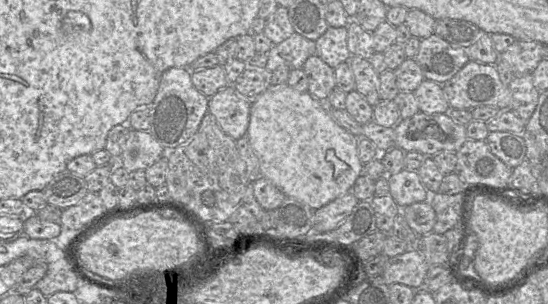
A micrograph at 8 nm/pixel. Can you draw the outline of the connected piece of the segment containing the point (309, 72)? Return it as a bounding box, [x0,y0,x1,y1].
[302,55,336,102]

